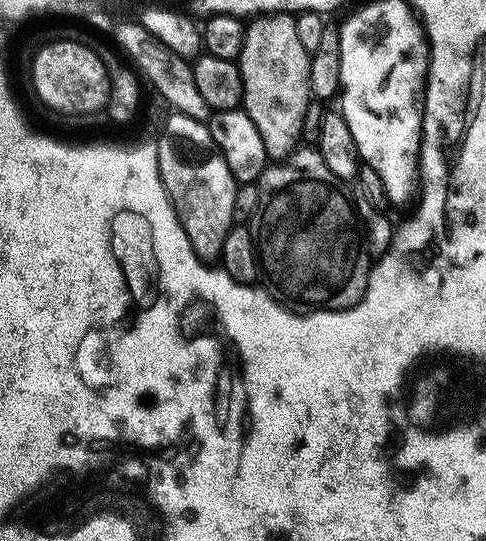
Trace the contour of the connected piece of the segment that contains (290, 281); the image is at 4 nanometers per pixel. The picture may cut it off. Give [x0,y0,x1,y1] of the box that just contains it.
[257,146,373,312]

